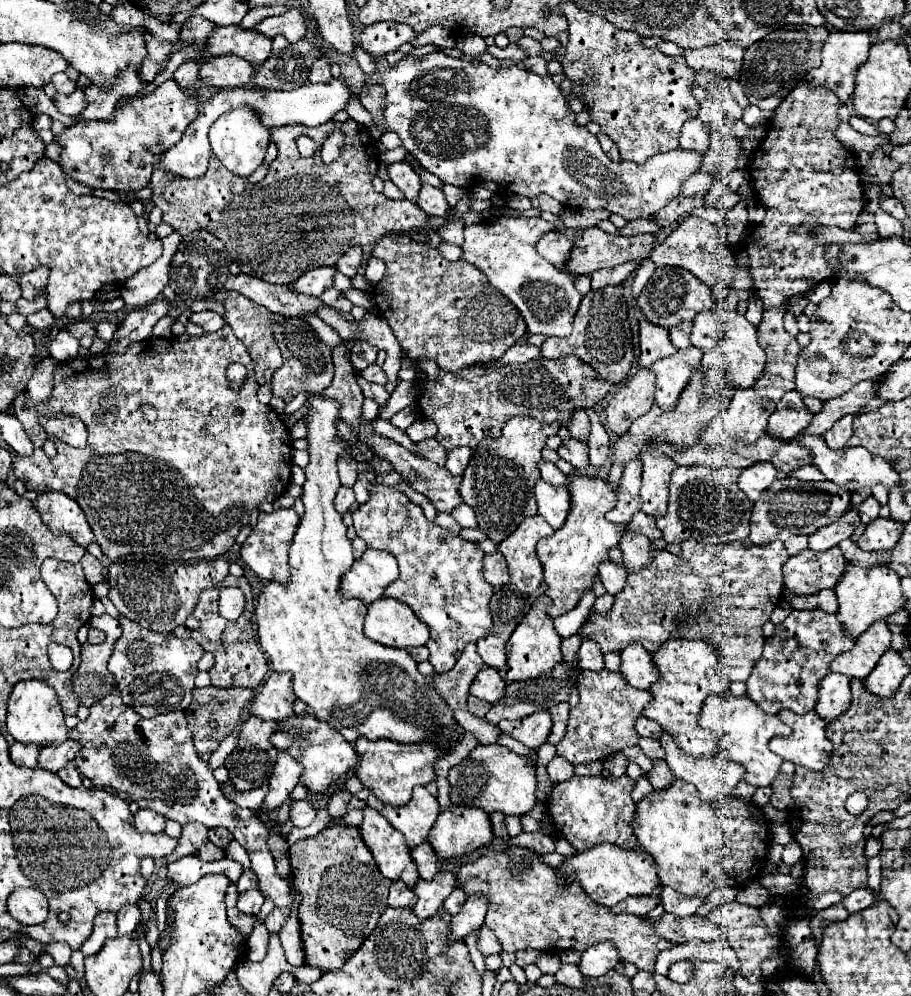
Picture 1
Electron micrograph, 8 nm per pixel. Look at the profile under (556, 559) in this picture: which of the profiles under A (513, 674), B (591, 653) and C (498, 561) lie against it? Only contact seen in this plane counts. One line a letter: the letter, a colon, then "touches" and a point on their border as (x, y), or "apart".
A: touches (550, 606)
B: apart
C: apart

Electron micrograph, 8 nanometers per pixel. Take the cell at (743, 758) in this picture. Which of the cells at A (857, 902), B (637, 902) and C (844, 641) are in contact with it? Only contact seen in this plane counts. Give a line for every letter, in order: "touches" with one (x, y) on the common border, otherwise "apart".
A: apart
B: apart
C: touches (759, 706)

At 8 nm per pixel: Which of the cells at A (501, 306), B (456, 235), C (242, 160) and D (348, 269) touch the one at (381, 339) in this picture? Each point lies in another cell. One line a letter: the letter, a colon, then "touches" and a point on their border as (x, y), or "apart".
A: touches (392, 331)
B: apart
C: apart
D: apart

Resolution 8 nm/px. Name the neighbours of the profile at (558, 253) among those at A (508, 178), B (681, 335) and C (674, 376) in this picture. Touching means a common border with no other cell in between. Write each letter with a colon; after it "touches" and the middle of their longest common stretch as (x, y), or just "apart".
A: apart
B: apart
C: apart

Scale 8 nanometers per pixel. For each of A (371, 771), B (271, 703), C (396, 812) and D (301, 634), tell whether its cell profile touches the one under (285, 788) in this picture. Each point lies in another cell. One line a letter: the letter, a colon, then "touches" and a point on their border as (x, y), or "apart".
A: apart
B: apart
C: apart
D: apart

